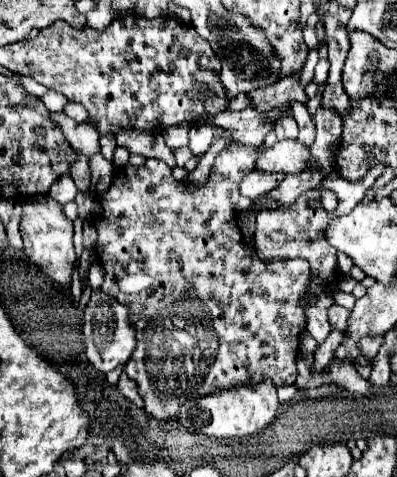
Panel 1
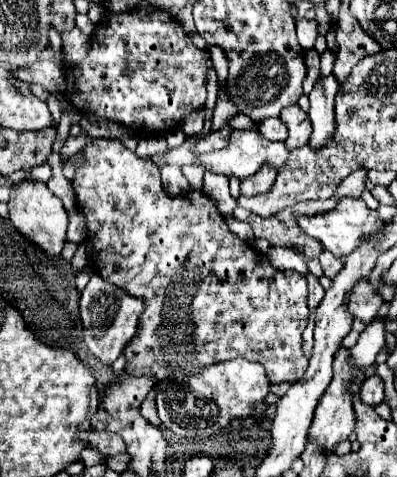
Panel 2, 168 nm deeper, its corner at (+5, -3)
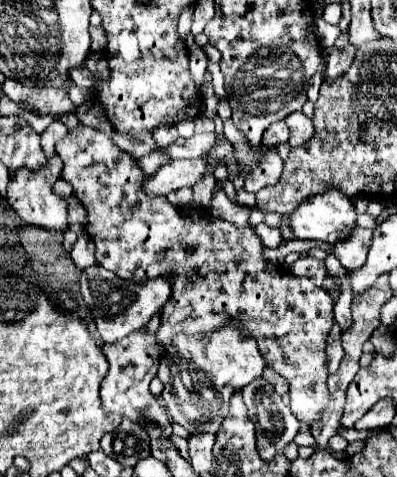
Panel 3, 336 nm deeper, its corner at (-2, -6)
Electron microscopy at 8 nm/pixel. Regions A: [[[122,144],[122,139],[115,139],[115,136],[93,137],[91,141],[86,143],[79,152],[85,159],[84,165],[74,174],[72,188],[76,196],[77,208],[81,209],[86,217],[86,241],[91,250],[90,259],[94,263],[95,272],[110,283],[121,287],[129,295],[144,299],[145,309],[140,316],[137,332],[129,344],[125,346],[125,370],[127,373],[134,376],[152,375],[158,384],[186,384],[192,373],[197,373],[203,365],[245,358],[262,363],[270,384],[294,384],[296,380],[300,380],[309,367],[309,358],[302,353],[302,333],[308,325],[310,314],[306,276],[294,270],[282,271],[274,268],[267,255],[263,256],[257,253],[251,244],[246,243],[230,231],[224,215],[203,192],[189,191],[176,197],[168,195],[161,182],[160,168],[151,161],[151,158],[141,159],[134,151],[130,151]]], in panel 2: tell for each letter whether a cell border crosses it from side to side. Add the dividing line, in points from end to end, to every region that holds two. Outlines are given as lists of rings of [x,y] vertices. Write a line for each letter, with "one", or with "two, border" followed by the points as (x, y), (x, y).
A: one

